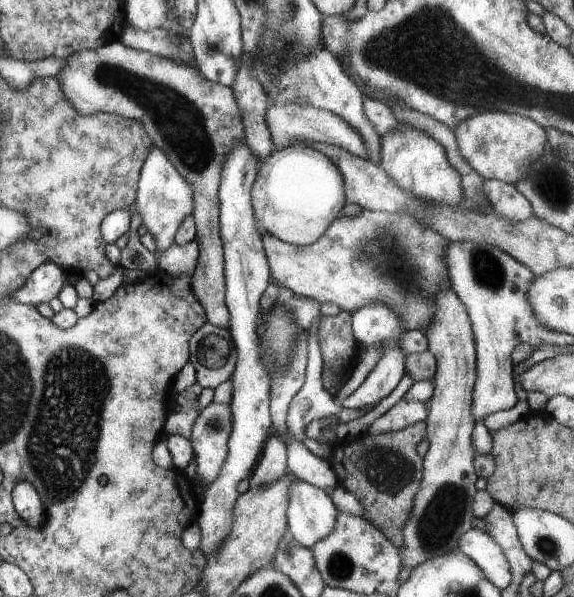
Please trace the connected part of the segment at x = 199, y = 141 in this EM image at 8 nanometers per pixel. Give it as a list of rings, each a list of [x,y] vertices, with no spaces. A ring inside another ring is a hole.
[[[120,41],[104,44],[95,49],[80,50],[64,57],[64,66],[56,72],[56,80],[60,84],[60,92],[64,100],[72,104],[72,108],[80,116],[90,116],[94,112],[116,114],[124,118],[134,118],[142,124],[151,144],[160,148],[164,156],[173,163],[180,176],[192,188],[192,218],[195,224],[194,240],[198,244],[198,260],[192,271],[192,294],[198,304],[204,308],[208,323],[218,328],[228,328],[229,312],[225,304],[224,260],[218,224],[218,184],[224,154],[230,146],[244,141],[240,108],[232,96],[229,87],[220,86],[202,77],[194,66],[176,64],[173,60],[166,61],[162,57],[149,52],[133,49],[122,45]]]

